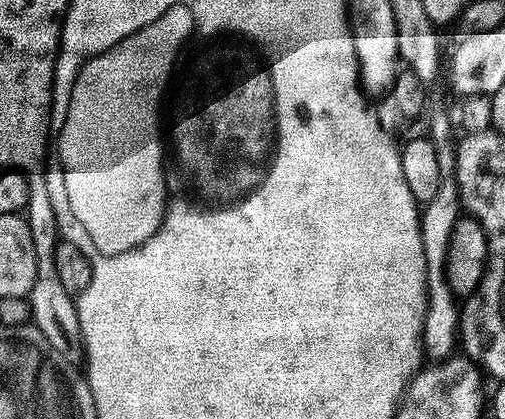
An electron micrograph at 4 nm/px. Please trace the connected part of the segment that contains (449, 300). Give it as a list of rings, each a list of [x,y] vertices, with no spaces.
[[[437,114],[429,122],[428,137],[437,146],[439,156],[439,172],[441,183],[439,192],[424,203],[421,215],[421,239],[423,240],[423,256],[427,264],[427,288],[429,293],[425,299],[425,319],[421,333],[423,354],[429,360],[444,360],[454,353],[459,346],[459,323],[461,306],[458,295],[453,293],[449,282],[445,279],[445,261],[451,244],[451,232],[457,219],[462,217],[461,193],[457,187],[457,151],[454,146],[453,126],[445,114]]]

